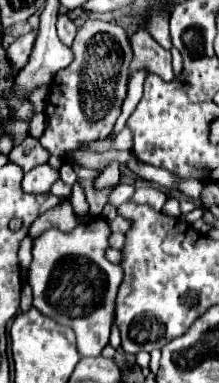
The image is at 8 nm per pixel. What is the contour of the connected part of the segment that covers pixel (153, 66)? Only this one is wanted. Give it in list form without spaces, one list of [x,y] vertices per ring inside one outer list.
[[[138,30],[128,40],[130,40],[130,46],[132,46],[130,76],[138,70],[146,70],[148,74],[158,74],[162,80],[174,78],[170,52],[160,48],[144,30]]]

